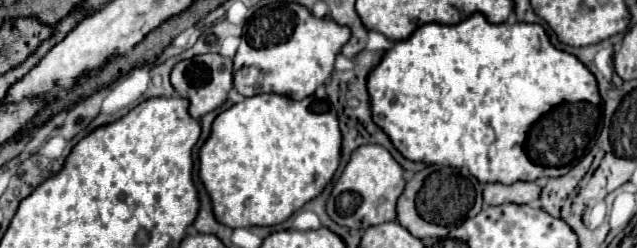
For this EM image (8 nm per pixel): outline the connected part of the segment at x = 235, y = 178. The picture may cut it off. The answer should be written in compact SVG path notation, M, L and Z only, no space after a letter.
M257 94L251 98L245 98L239 104L233 104L231 108L223 110L211 126L211 134L205 140L205 144L199 148L199 180L205 186L205 190L209 192L211 204L213 204L213 214L217 222L223 222L229 228L249 228L249 226L273 226L279 222L285 222L295 210L299 210L305 202L313 200L315 196L321 194L321 190L327 186L327 182L333 178L337 166L339 166L339 156L341 156L341 132L339 132L339 124L337 124L337 112L333 110L333 106L325 100L325 98L315 98L315 96L307 96L303 100L291 100L287 96L281 94Z

